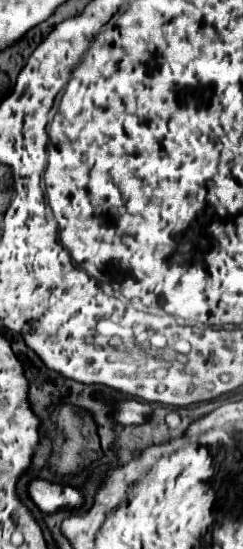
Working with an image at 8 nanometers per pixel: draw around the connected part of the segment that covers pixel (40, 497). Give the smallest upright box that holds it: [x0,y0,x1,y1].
[28,480,82,514]

